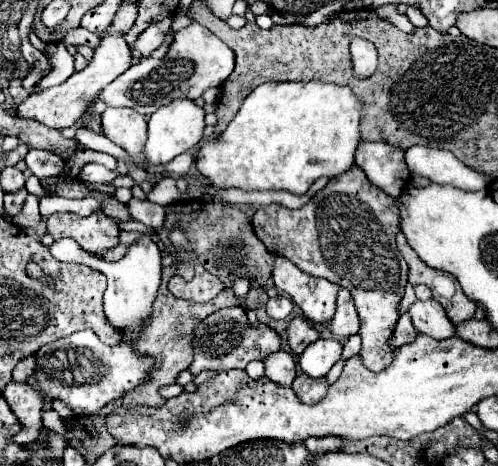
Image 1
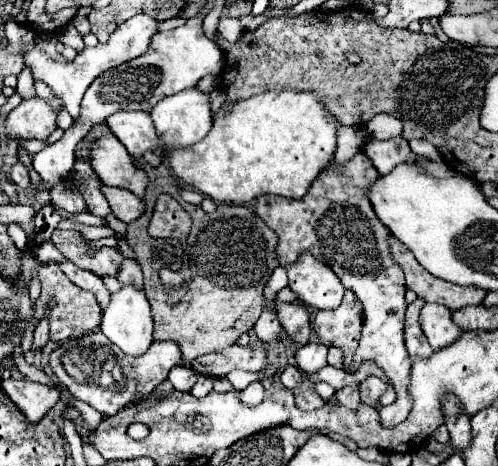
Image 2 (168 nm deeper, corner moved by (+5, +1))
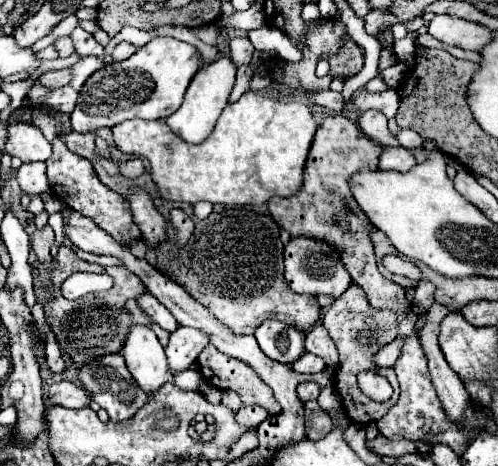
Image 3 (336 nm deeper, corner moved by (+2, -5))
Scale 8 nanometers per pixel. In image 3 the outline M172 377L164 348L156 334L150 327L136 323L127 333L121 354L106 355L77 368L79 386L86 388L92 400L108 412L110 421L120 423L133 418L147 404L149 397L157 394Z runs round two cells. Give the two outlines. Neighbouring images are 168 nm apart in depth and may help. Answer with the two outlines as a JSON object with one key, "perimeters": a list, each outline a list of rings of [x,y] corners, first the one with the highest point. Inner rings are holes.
{"perimeters":[[[[133,323],[121,355],[134,381],[148,397],[172,380],[164,348],[150,327]]],[[[121,354],[106,355],[77,368],[77,381],[79,386],[90,392],[92,400],[108,412],[109,419],[112,422],[121,423],[130,420],[149,401],[147,394],[134,381]]]]}

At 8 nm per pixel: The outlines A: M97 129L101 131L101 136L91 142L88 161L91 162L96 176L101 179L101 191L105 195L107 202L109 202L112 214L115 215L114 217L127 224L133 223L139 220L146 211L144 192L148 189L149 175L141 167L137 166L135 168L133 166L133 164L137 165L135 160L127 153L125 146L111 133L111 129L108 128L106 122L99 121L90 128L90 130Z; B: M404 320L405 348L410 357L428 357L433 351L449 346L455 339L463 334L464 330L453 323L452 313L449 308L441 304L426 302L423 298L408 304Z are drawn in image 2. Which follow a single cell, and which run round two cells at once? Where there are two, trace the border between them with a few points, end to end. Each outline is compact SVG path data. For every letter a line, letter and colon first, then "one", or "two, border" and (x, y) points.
A: two, border (102, 185), (129, 189), (143, 199)
B: two, border (426, 302), (419, 310), (418, 322), (422, 334), (433, 350)

